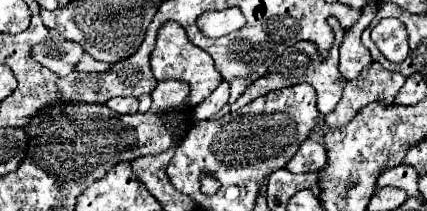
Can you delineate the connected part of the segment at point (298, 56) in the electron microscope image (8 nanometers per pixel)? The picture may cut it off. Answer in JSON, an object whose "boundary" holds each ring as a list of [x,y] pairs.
{"boundary":[[[328,18],[328,24],[330,24],[330,28],[332,28],[332,32],[334,32],[334,44],[332,44],[332,48],[328,50],[328,56],[326,56],[326,58],[318,52],[318,48],[316,48],[314,42],[302,40],[302,42],[290,46],[290,48],[288,48],[284,54],[280,54],[280,58],[276,58],[276,62],[268,68],[268,74],[264,74],[264,76],[258,78],[252,86],[248,86],[248,90],[246,90],[234,104],[230,104],[230,108],[232,108],[232,110],[238,110],[238,108],[250,104],[254,98],[258,98],[258,96],[262,96],[262,94],[268,94],[268,92],[272,92],[272,90],[280,90],[280,88],[286,88],[286,86],[294,86],[294,84],[300,84],[300,82],[306,82],[306,84],[310,84],[310,86],[316,90],[316,94],[318,94],[318,108],[320,108],[320,114],[322,114],[322,116],[330,114],[330,112],[336,108],[336,104],[340,102],[340,98],[342,98],[342,88],[344,88],[346,80],[344,80],[344,78],[340,76],[340,72],[338,72],[338,46],[340,46],[340,42],[342,42],[342,38],[344,38],[344,28],[340,26],[340,22],[338,22],[336,18]]]}

